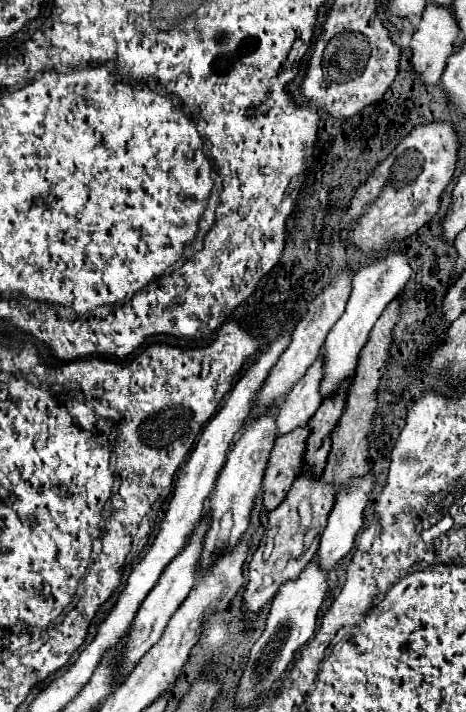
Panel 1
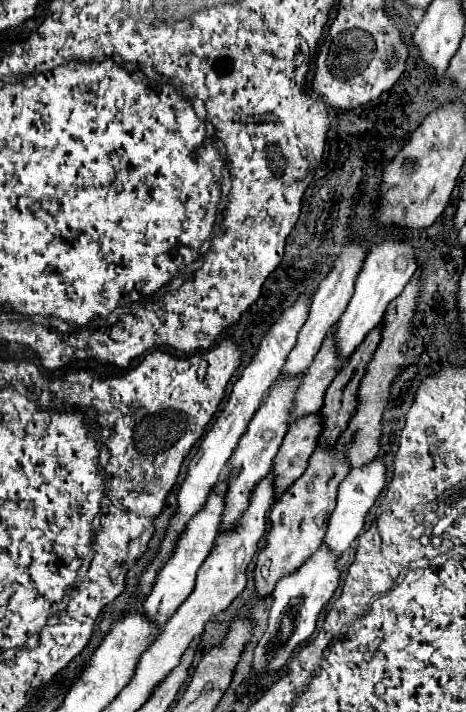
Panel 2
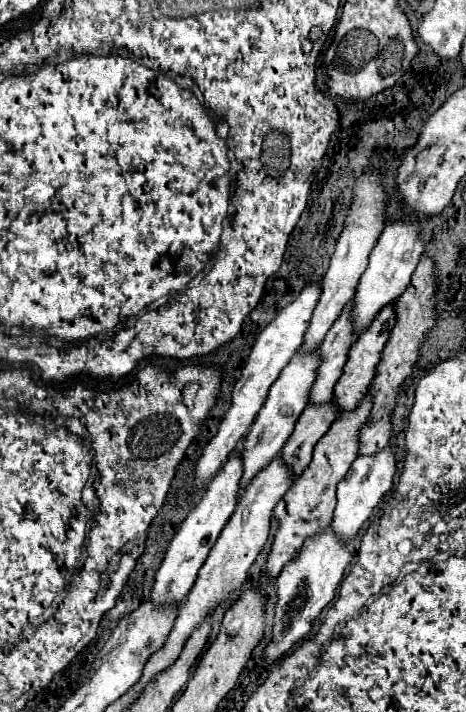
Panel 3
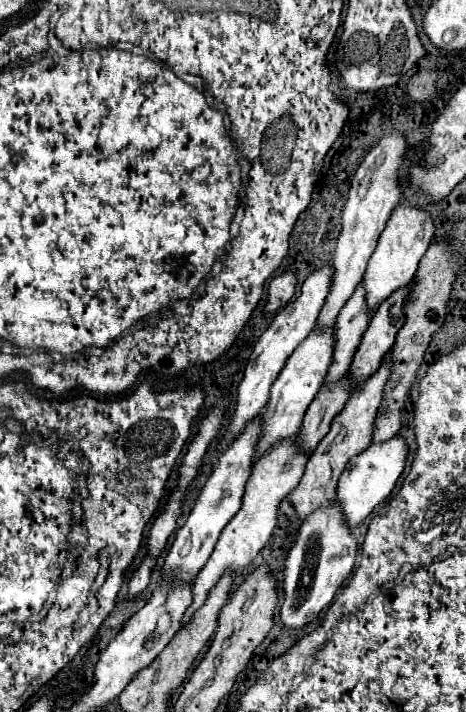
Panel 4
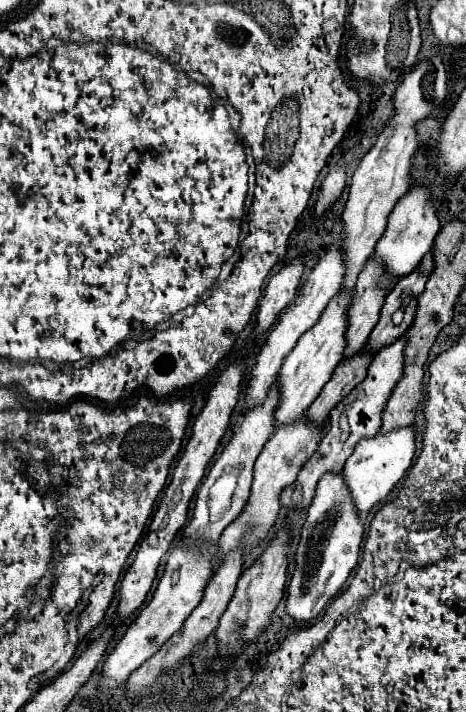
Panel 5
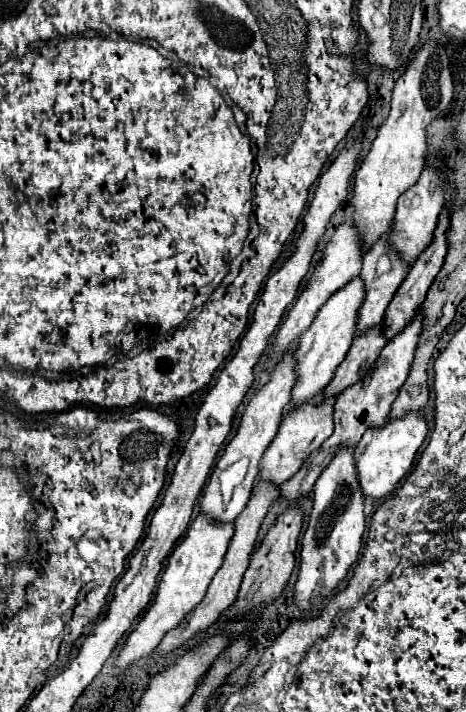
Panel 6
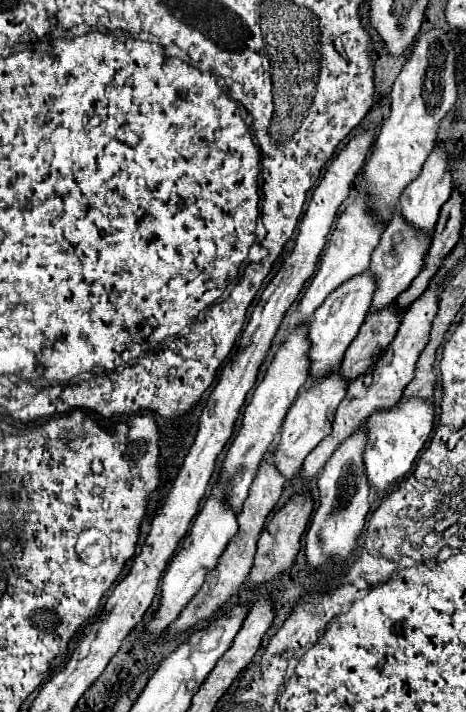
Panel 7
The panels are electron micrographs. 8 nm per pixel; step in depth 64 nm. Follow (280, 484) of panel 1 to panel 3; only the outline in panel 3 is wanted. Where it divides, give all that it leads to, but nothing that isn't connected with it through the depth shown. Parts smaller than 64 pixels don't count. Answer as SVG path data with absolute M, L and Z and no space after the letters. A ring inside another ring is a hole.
M332 400L324 406L306 406L306 410L296 422L292 436L282 448L282 458L294 468L296 476L300 476L304 468L310 464L316 442L328 432L334 420L336 406L332 406Z

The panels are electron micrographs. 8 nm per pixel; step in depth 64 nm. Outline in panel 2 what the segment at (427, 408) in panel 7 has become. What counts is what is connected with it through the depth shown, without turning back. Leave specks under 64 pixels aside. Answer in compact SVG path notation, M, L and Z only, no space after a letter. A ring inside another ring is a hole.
M374 458L374 462L368 462L368 466L360 466L360 468L350 470L346 480L342 480L338 486L338 504L328 520L324 544L330 546L330 550L334 550L336 554L344 554L352 546L352 542L358 538L358 534L364 528L366 514L370 512L370 508L378 500L384 486L386 486L386 462L382 458Z

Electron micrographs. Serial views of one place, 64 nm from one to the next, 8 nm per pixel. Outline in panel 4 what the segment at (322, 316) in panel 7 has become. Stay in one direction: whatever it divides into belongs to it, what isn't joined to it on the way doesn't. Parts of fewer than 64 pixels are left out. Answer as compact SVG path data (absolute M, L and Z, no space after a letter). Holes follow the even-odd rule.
M328 326L328 330L324 332L312 330L312 334L308 334L308 338L304 338L304 342L300 342L300 346L292 352L292 358L288 358L284 370L272 384L270 402L262 412L262 438L258 442L256 458L262 456L276 440L294 436L300 430L300 418L304 418L308 402L312 402L312 398L324 384L324 374L328 374L330 364L332 364L332 326Z

